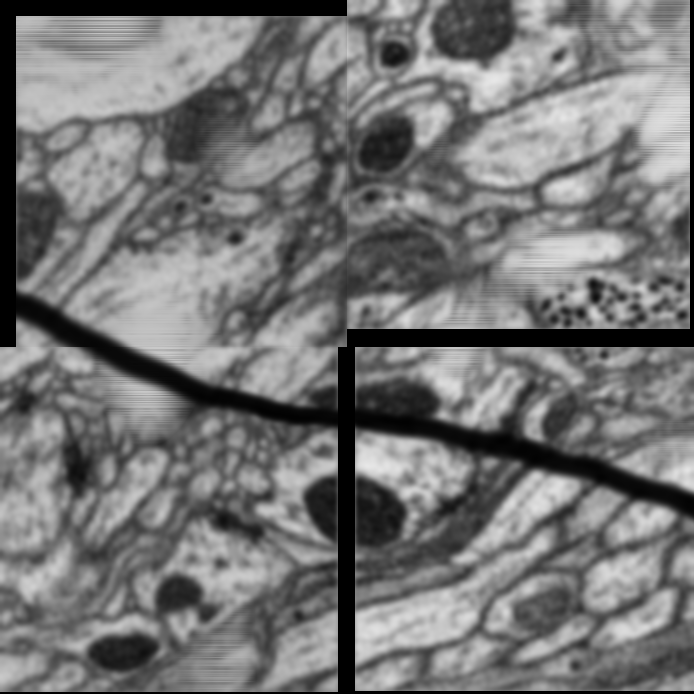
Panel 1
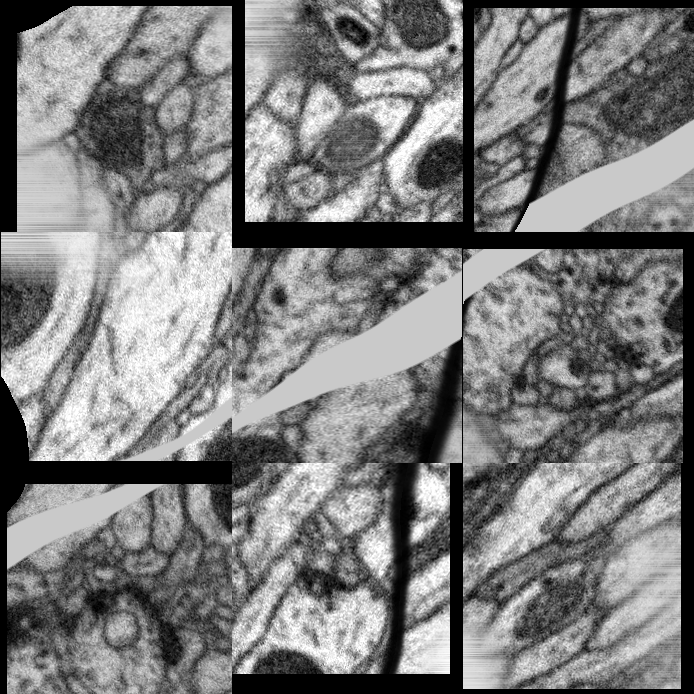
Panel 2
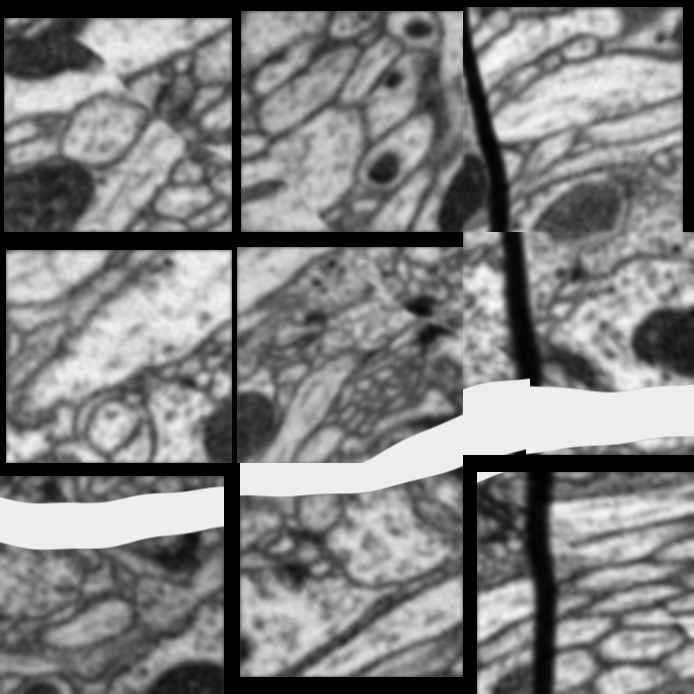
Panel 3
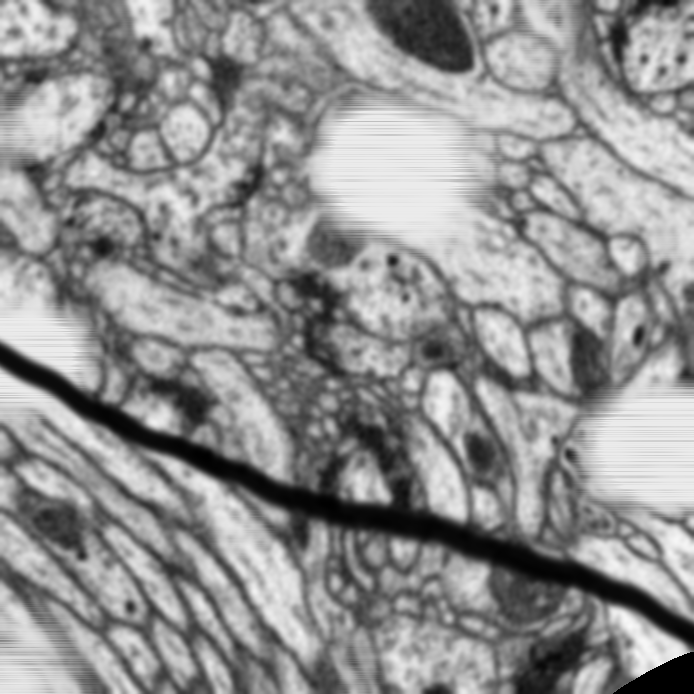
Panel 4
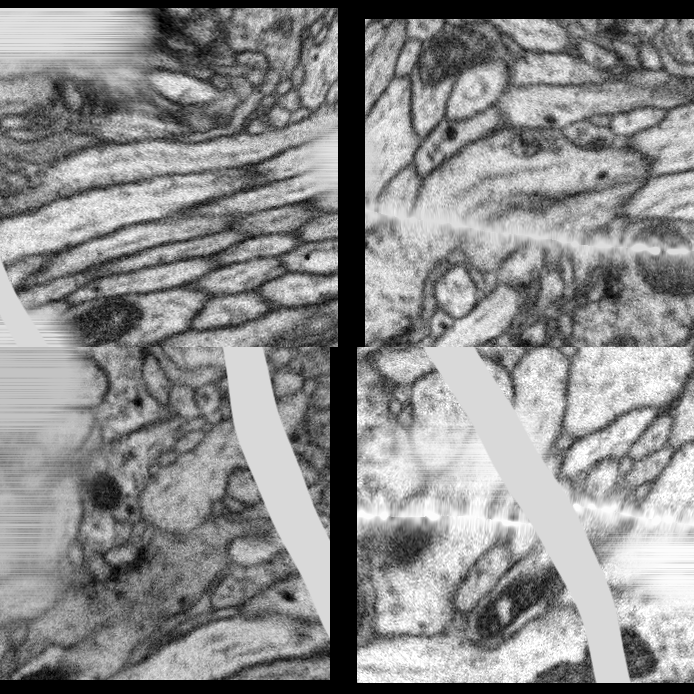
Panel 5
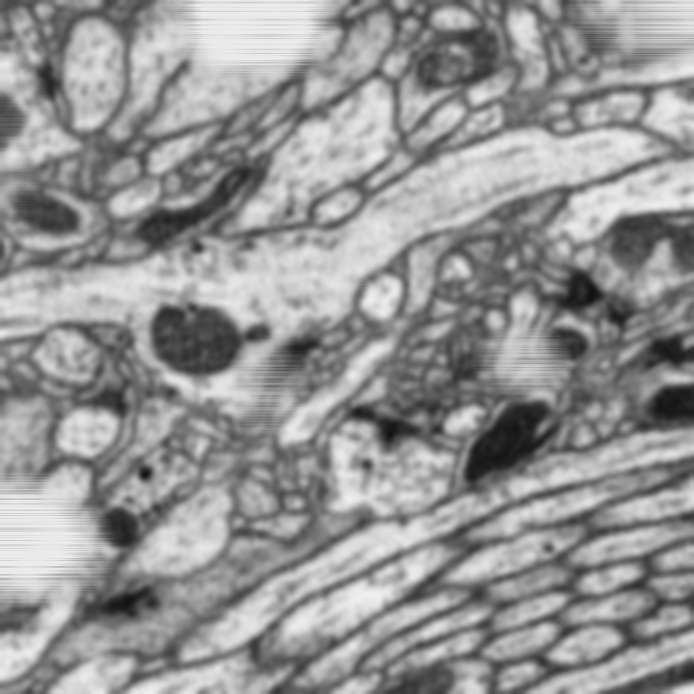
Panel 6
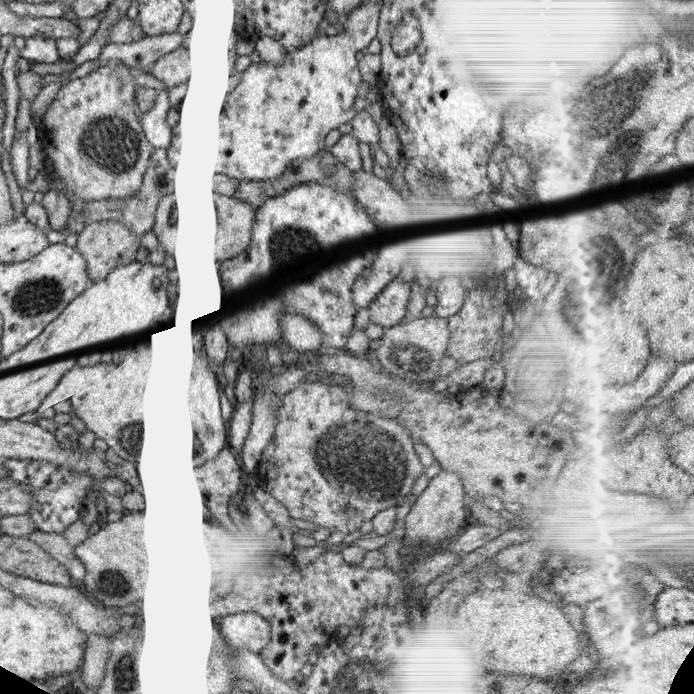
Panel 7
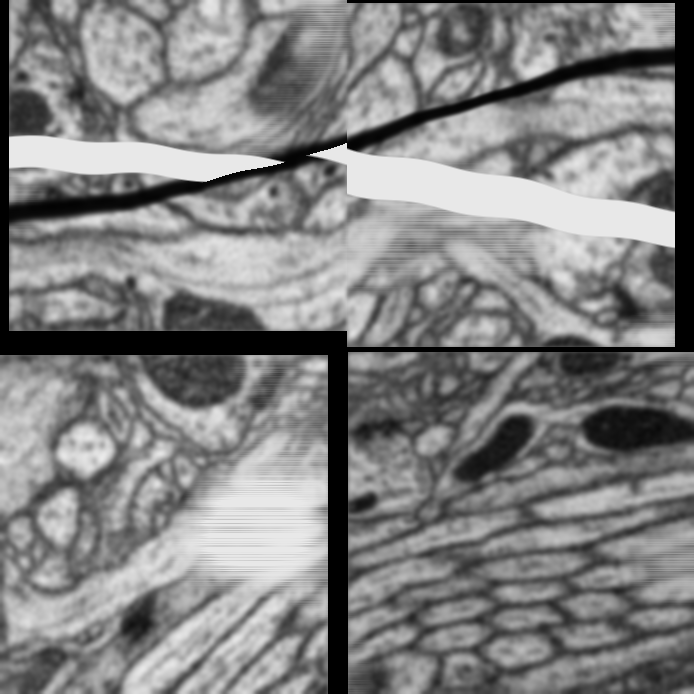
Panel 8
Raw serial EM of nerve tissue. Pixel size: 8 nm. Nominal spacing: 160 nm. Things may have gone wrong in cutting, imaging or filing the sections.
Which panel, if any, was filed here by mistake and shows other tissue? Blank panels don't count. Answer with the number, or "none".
7

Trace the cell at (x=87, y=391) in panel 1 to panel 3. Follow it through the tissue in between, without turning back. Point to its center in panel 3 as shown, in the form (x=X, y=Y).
(x=90, y=458)

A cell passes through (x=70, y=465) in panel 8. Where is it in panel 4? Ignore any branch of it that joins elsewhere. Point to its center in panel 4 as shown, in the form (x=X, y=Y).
(x=187, y=135)

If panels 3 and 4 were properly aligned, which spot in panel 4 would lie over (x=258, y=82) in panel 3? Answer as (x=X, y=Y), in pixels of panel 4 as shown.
(x=560, y=194)

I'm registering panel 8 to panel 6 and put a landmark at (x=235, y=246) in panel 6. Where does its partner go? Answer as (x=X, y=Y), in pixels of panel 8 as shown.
(x=246, y=246)

